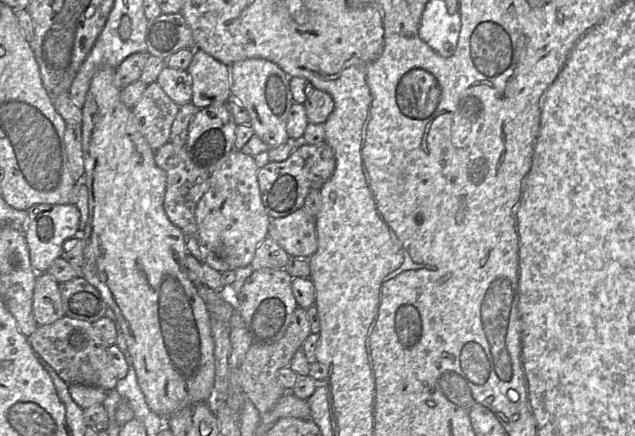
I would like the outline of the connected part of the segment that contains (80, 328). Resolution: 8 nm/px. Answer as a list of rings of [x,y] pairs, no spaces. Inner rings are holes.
[[[65,315],[51,324],[38,326],[29,336],[29,343],[35,353],[68,385],[84,384],[106,390],[116,387],[118,378],[110,364],[108,346],[91,323]]]

